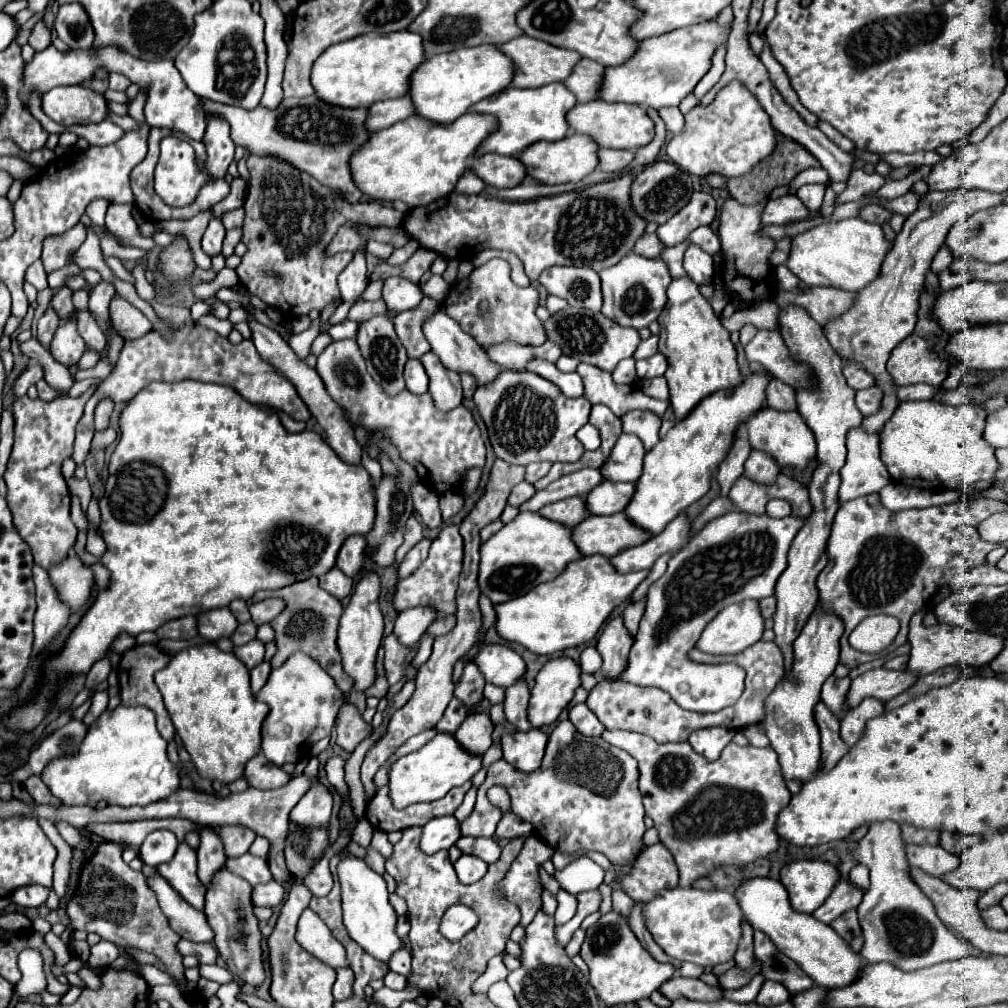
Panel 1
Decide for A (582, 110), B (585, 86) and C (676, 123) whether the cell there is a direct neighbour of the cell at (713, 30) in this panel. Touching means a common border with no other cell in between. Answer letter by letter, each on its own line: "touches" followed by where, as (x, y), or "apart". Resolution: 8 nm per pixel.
A: touches (621, 101)
B: touches (599, 84)
C: touches (668, 106)

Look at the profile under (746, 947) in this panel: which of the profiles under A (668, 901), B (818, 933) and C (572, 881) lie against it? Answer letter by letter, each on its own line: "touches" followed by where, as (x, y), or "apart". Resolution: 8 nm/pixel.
A: touches (739, 940)
B: touches (748, 924)
C: apart

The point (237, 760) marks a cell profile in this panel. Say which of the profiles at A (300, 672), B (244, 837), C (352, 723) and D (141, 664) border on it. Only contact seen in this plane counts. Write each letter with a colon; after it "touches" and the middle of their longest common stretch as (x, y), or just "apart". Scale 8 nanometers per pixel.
A: touches (264, 721)
B: apart
C: apart
D: touches (162, 697)

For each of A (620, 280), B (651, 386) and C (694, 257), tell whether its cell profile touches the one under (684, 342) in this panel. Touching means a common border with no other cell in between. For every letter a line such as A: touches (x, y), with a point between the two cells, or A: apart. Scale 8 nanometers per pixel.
A: touches (666, 301)
B: touches (667, 386)
C: touches (692, 279)

